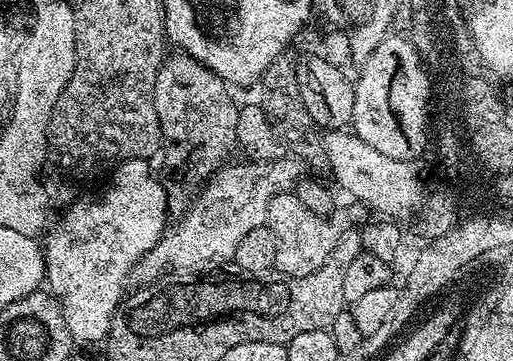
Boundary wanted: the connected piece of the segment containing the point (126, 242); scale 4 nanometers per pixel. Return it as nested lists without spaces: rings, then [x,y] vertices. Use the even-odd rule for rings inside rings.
[[[142,158],[121,163],[100,191],[70,203],[64,216],[46,233],[46,283],[60,303],[76,343],[102,343],[108,337],[113,317],[126,297],[125,284],[132,270],[164,234],[167,196],[149,165]]]

